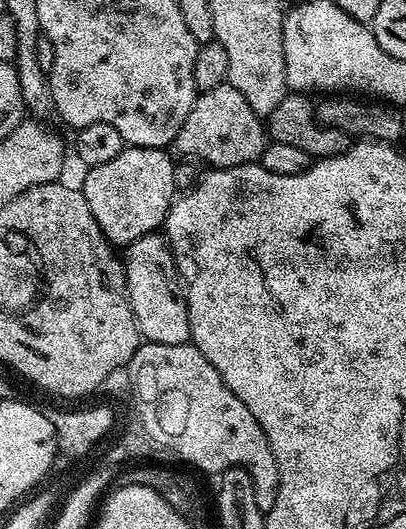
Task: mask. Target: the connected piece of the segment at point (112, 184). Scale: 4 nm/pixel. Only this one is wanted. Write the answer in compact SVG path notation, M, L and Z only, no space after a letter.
M125 147L110 163L91 166L84 177L82 192L105 239L114 247L134 244L142 235L163 226L168 208L177 196L174 157L164 149Z

